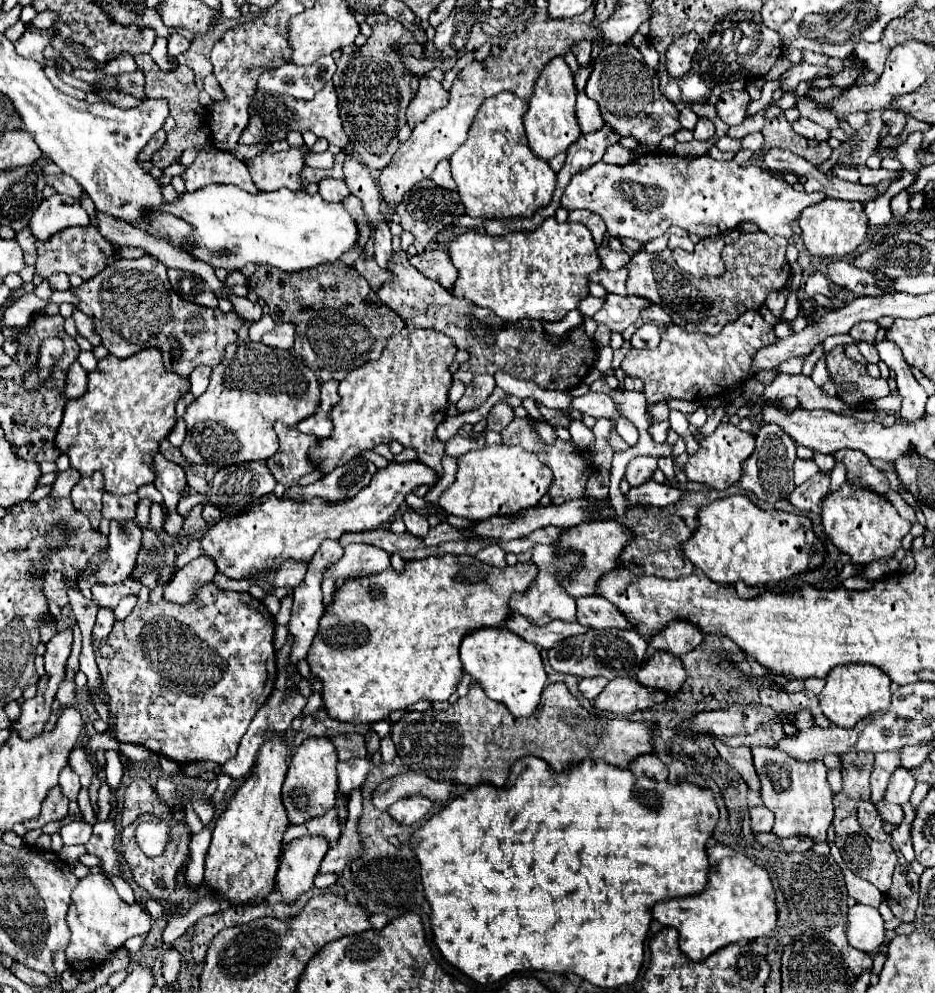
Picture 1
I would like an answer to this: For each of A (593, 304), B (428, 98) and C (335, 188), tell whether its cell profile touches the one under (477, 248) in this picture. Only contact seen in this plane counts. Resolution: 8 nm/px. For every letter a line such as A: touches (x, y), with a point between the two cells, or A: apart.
A: touches (581, 301)
B: apart
C: apart

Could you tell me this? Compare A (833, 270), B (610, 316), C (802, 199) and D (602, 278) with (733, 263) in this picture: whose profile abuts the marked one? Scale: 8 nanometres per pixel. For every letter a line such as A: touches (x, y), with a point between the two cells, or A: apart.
A: apart
B: touches (641, 297)
C: touches (773, 236)
D: touches (626, 281)

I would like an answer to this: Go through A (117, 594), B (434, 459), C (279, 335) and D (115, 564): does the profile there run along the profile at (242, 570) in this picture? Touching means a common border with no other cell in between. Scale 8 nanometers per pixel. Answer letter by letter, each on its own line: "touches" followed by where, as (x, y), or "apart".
A: apart
B: touches (429, 467)
C: apart
D: apart

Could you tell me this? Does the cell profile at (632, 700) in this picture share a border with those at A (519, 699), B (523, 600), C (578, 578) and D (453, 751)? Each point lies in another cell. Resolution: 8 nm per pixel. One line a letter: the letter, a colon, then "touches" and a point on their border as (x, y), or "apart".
A: apart
B: apart
C: apart
D: touches (614, 715)

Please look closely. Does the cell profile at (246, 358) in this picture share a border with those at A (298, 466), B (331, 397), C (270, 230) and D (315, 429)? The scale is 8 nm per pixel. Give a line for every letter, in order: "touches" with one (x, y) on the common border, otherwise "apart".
A: touches (277, 438)
B: touches (319, 393)
C: apart
D: touches (306, 418)

